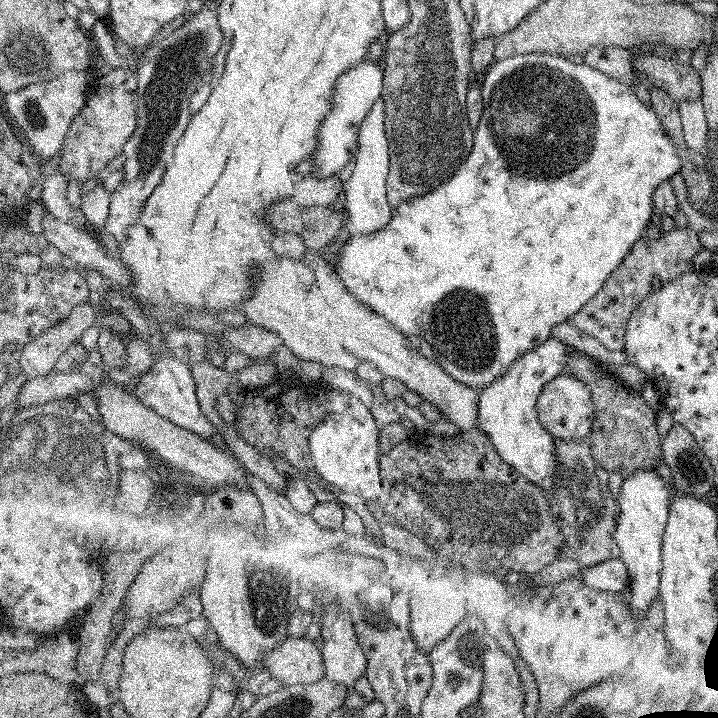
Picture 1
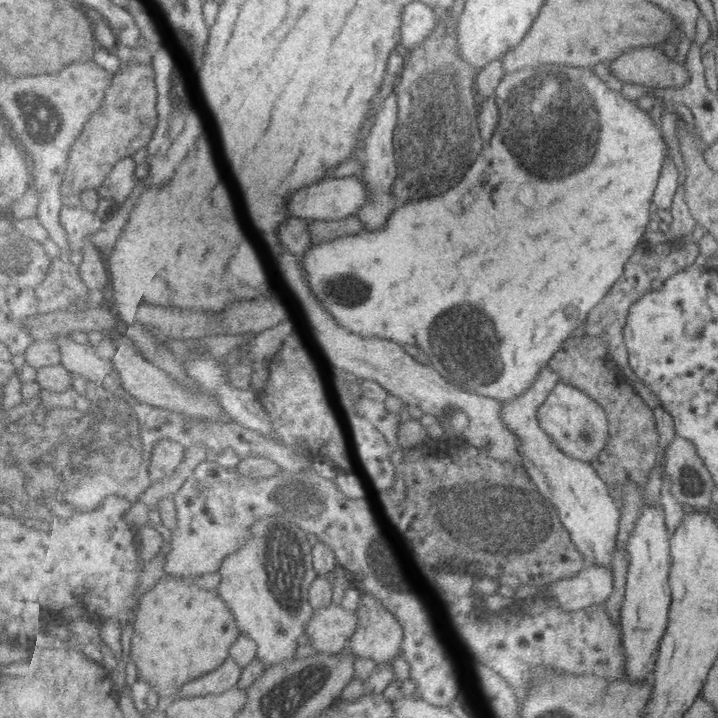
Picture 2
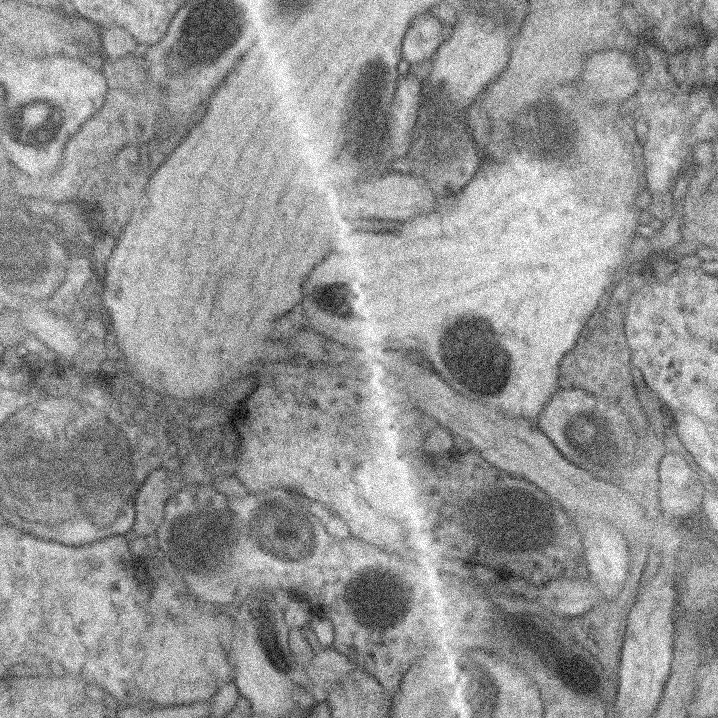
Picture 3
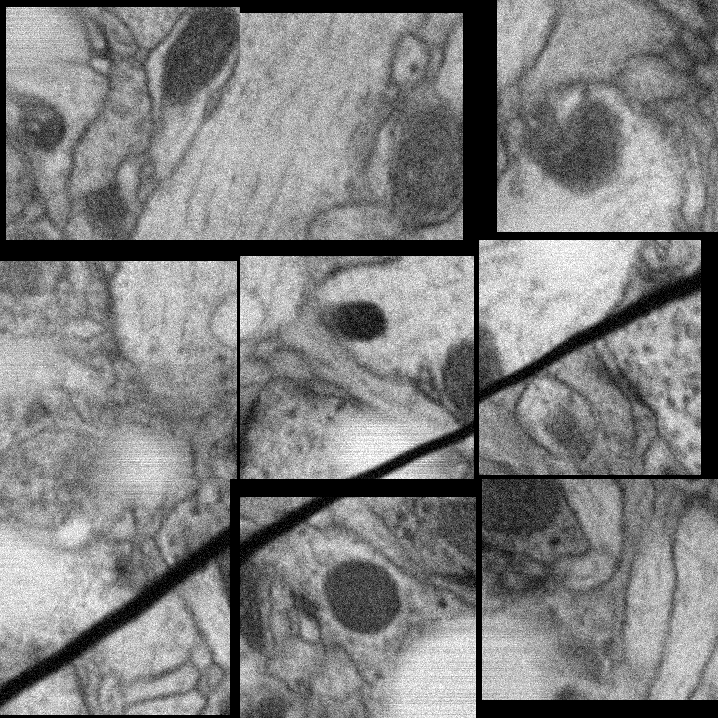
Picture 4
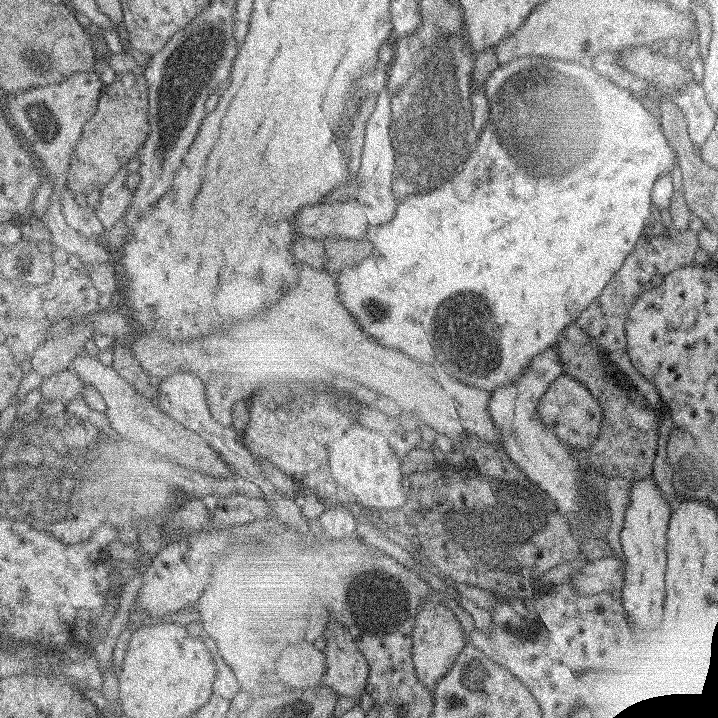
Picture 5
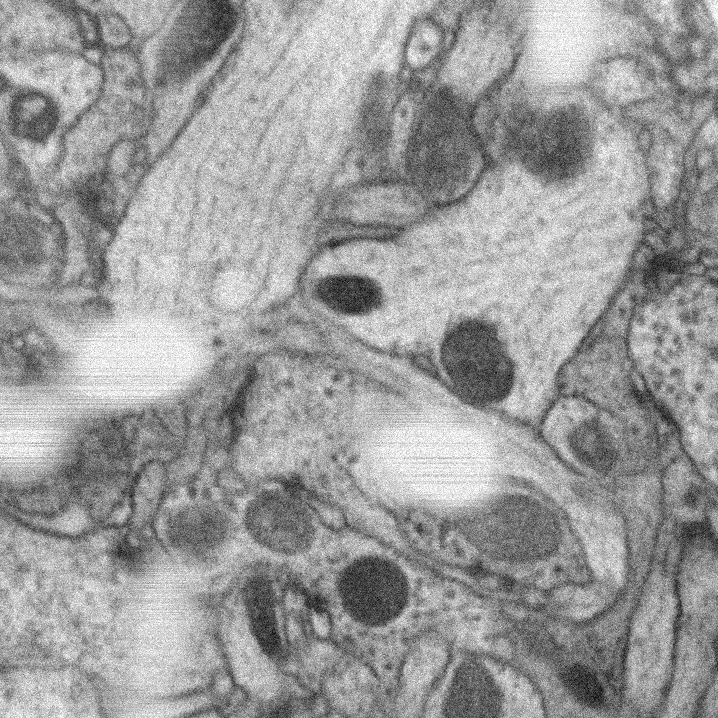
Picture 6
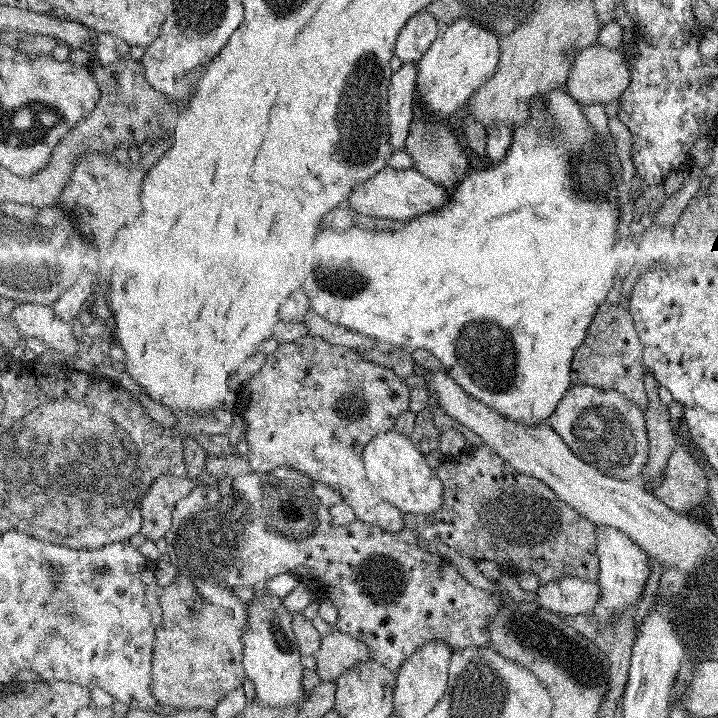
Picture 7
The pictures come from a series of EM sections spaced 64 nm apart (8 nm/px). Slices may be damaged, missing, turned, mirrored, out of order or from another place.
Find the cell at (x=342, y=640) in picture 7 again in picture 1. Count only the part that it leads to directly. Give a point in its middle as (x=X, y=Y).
(x=298, y=662)

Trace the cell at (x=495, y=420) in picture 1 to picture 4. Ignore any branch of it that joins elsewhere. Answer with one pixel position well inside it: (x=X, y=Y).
(x=597, y=496)

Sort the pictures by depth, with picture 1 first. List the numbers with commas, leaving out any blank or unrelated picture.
1, 5, 2, 4, 6, 3, 7

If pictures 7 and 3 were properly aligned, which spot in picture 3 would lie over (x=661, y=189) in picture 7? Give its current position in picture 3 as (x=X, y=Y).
(x=667, y=193)

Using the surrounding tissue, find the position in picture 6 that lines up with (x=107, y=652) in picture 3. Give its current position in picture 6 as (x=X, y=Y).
(x=104, y=644)

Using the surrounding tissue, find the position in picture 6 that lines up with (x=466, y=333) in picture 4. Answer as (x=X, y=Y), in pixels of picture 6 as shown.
(x=465, y=307)

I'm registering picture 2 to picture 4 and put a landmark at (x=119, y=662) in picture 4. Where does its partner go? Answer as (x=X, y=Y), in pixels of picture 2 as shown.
(x=156, y=665)

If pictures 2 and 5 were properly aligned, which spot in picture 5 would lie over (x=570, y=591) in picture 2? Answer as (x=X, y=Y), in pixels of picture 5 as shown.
(x=574, y=582)

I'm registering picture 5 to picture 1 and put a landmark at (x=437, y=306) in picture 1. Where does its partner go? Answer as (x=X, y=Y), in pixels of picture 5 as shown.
(x=439, y=305)

